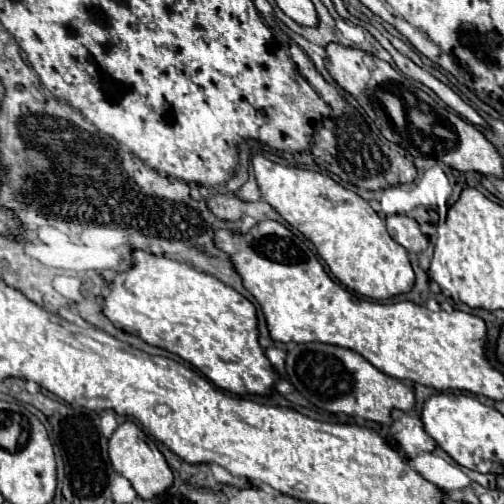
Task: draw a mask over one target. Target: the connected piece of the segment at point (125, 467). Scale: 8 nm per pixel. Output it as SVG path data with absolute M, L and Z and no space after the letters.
M132 421L122 423L112 433L112 437L108 441L108 457L110 457L114 471L118 475L126 477L132 483L138 497L142 497L142 499L154 499L172 487L174 479L172 479L172 471L166 463L164 455L158 451L156 443L148 435L144 435Z

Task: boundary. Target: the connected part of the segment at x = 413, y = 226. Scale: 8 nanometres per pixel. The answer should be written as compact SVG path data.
M390 215L386 217L390 237L400 243L410 253L420 253L428 247L428 237L420 231L418 223L406 215Z

